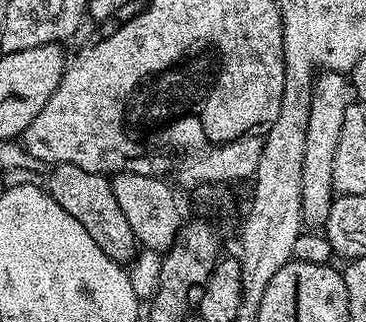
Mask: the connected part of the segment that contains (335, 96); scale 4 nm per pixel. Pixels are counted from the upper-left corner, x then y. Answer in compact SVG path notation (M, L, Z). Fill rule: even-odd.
M320 70L311 84L311 104L309 105L309 125L305 129L305 157L301 161L301 209L304 220L308 224L326 224L329 217L331 201L336 194L333 189L333 153L337 149L337 141L341 139L341 125L345 125L345 109L349 106L349 79L346 74Z

